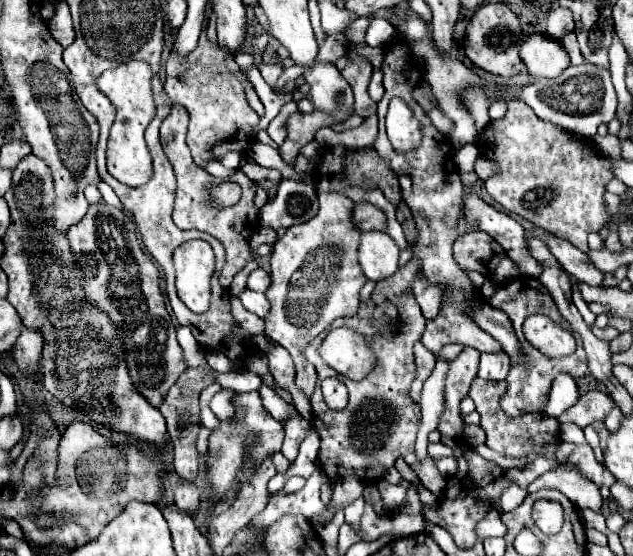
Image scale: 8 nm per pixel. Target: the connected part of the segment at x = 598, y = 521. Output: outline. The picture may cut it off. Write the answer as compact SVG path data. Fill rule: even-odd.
M585 508L583 514L581 514L581 518L583 518L583 522L585 522L587 528L597 528L597 530L601 530L601 532L607 534L607 530L605 530L605 516L603 514L597 514L597 512Z

